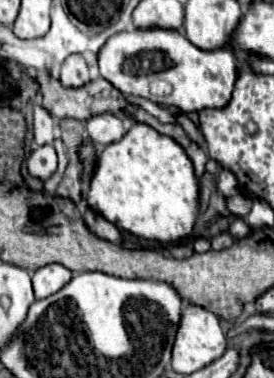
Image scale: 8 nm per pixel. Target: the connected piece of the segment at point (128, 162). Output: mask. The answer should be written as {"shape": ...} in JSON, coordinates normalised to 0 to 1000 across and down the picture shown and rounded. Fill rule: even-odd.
{"shape":[[[485,325],[442,373],[361,410],[318,542],[420,601],[544,638],[642,643],[704,616],[726,569],[726,479],[675,394],[529,325]]]}

